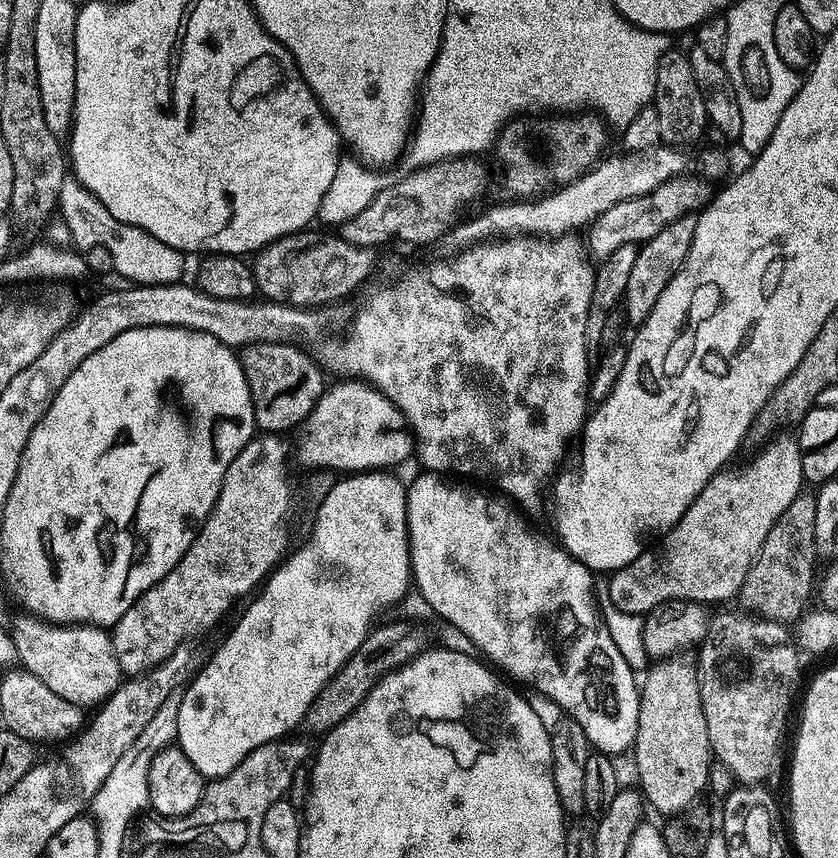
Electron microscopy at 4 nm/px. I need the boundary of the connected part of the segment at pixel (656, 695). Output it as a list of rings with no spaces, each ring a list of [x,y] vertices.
[[[660,658],[655,661],[656,664],[648,672],[648,677],[643,677],[642,687],[640,690],[640,713],[638,714],[638,730],[636,731],[636,743],[634,745],[634,759],[637,762],[637,778],[639,780],[639,791],[642,793],[643,799],[649,805],[652,804],[660,812],[668,812],[664,814],[678,814],[682,812],[689,804],[697,799],[696,796],[702,793],[708,787],[708,770],[714,763],[712,755],[712,747],[710,746],[710,738],[706,730],[706,714],[702,710],[702,698],[700,697],[700,682],[697,676],[697,665],[691,660],[678,660],[679,658]]]

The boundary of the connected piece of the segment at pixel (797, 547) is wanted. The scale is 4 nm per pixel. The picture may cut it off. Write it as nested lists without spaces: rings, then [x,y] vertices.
[[[808,490],[801,491],[794,502],[786,506],[782,518],[774,522],[770,534],[766,534],[766,542],[762,542],[762,550],[750,566],[746,582],[742,582],[740,587],[739,603],[744,603],[743,607],[749,613],[785,626],[791,625],[791,620],[799,621],[805,615],[809,607],[808,599],[814,596],[812,579],[816,576],[818,545],[814,538],[815,513],[815,495]]]

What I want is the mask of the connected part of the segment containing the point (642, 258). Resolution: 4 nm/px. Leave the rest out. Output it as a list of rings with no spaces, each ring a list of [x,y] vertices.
[[[683,216],[670,222],[670,226],[658,230],[658,234],[654,234],[654,238],[645,240],[643,244],[639,245],[622,301],[629,325],[639,326],[644,323],[650,310],[654,310],[654,302],[658,302],[658,294],[662,294],[662,290],[666,290],[670,278],[674,278],[674,274],[678,274],[678,270],[683,268],[686,254],[690,254],[690,242],[694,242],[695,229],[696,216]]]

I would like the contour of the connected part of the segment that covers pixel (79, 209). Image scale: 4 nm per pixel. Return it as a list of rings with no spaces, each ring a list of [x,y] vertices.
[[[66,178],[62,182],[58,201],[58,212],[64,215],[64,224],[72,235],[71,243],[77,249],[87,250],[95,244],[104,244],[114,258],[115,275],[125,276],[125,281],[138,284],[174,284],[184,272],[185,257],[178,250],[158,242],[154,234],[133,224],[123,224],[106,210],[100,199],[76,178]]]

